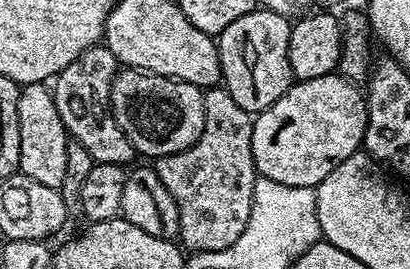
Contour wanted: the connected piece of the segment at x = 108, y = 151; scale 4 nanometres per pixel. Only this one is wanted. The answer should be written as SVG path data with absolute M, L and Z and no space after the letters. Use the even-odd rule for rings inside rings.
M98 43L83 51L83 55L75 59L75 63L57 74L52 90L55 107L59 107L59 119L63 119L70 138L87 147L94 163L111 163L125 167L130 164L128 161L135 157L135 150L127 135L123 135L123 131L110 115L109 108L111 83L118 71L119 63L115 55L111 55L105 44Z

